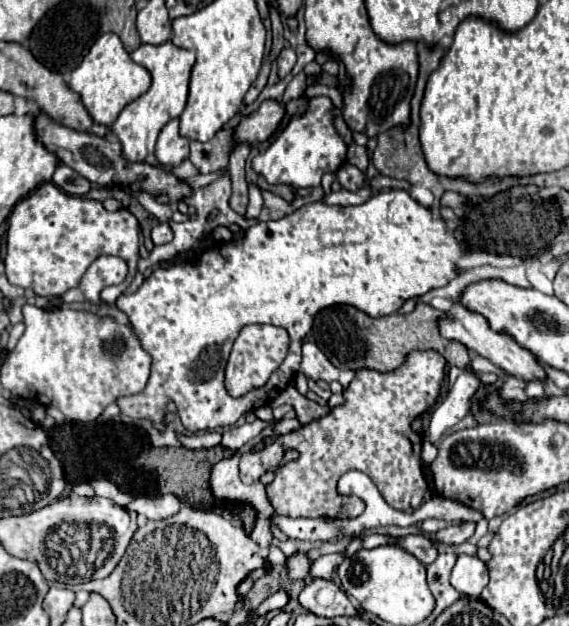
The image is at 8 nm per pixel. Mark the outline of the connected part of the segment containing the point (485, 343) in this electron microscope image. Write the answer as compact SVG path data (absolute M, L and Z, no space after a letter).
M454 303L452 309L448 311L448 319L442 319L440 321L440 333L448 339L458 339L460 343L464 343L470 351L476 351L478 355L486 357L488 361L492 361L496 367L500 367L502 371L506 371L508 375L516 377L516 379L522 379L522 381L540 381L540 383L546 383L548 375L542 367L540 361L536 361L536 357L520 347L512 337L508 337L506 333L494 333L490 329L490 325L486 323L486 319L478 313L472 313L468 311L466 307L462 307L460 303Z

